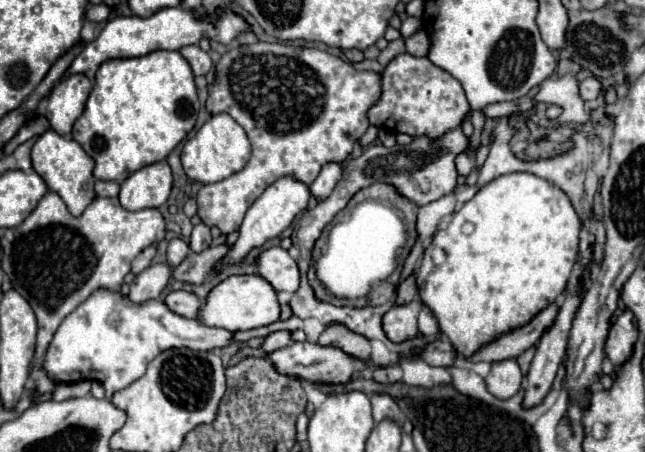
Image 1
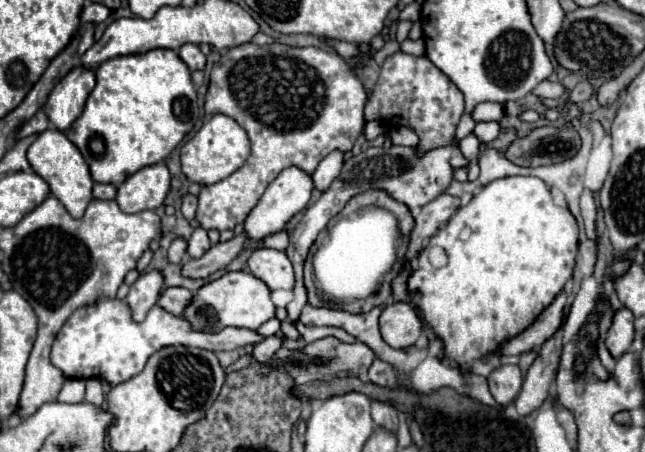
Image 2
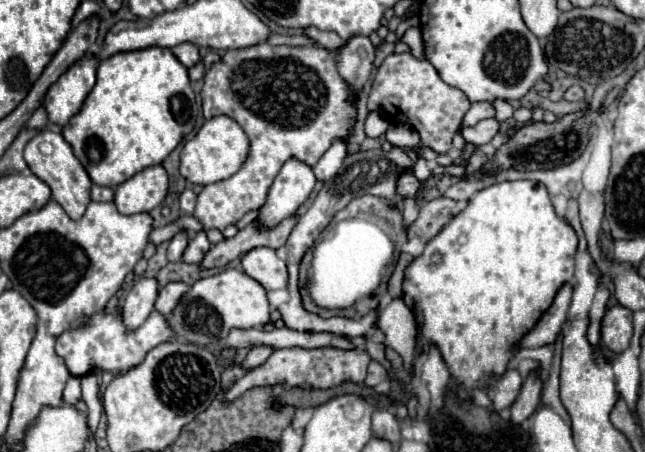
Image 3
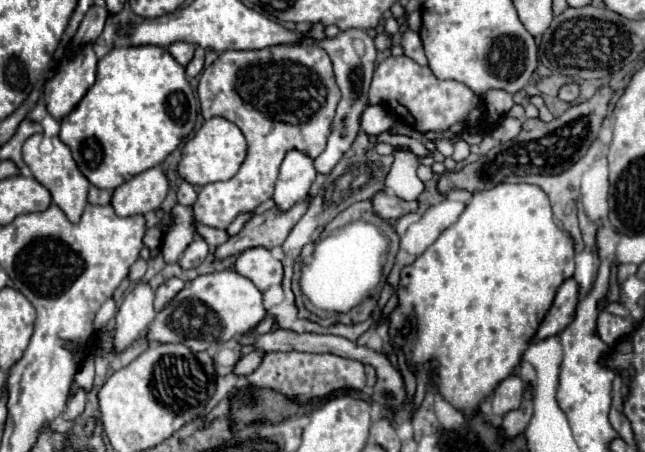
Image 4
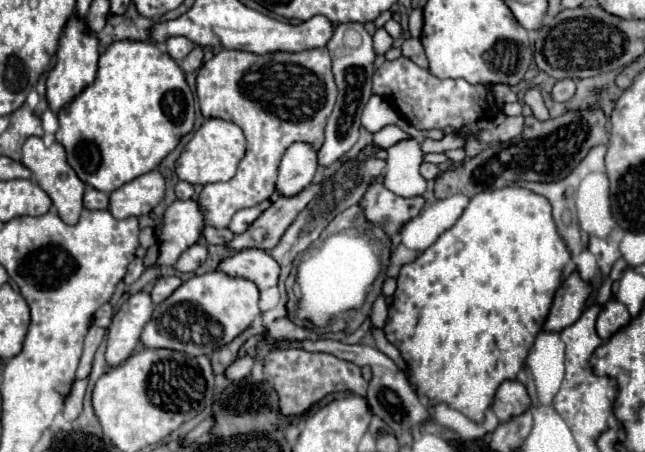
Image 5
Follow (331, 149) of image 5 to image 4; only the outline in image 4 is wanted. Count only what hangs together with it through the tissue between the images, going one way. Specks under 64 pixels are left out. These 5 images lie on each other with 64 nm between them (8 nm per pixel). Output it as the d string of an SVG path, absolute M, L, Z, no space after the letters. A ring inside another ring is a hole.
M360 28L342 30L342 32L338 32L338 36L326 38L319 42L310 38L305 38L301 42L301 44L307 45L315 43L328 52L328 56L334 64L336 82L338 82L340 92L342 92L342 98L340 98L338 108L336 108L336 116L334 116L332 126L330 126L330 136L328 136L326 150L314 160L316 170L322 172L322 174L328 174L338 164L342 154L346 150L350 150L352 142L356 140L356 134L358 134L358 128L360 128L360 114L368 104L368 88L370 88L370 80L372 80L372 72L374 72L376 48L374 48L374 40L366 34L366 30L360 30Z

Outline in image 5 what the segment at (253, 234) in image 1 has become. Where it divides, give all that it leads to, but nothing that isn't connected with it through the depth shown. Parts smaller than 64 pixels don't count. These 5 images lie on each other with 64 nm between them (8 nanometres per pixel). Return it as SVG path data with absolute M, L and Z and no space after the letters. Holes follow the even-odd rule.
M308 142L292 144L282 156L278 168L278 182L276 182L278 192L284 196L298 194L312 182L316 168L318 168L318 150L312 148L312 144Z

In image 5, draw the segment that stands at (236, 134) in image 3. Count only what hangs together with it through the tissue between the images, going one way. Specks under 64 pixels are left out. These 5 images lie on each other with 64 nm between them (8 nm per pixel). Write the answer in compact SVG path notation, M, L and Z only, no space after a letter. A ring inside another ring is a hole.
M210 118L206 120L192 136L192 140L184 146L180 158L176 160L176 174L180 180L190 184L210 184L210 182L226 182L236 174L236 166L246 152L246 136L244 132L226 120Z

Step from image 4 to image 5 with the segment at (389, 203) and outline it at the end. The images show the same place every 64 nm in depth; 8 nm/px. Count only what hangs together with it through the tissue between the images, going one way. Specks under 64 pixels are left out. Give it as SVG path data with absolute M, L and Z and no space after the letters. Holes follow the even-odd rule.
M378 176L372 184L368 184L360 204L364 212L364 218L374 224L384 228L388 236L394 236L402 230L404 224L408 224L412 218L420 214L424 208L424 198L402 198L386 190L384 186L384 176Z

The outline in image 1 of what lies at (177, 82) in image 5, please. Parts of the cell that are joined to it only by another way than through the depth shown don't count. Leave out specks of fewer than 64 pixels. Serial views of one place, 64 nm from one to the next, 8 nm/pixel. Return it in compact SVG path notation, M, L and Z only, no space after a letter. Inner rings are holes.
M156 50L138 58L106 60L96 72L96 84L88 96L84 114L74 122L72 138L94 160L94 178L120 184L132 172L148 164L166 160L166 156L178 146L178 142L194 128L198 110L200 104L194 86L194 74L180 52Z

